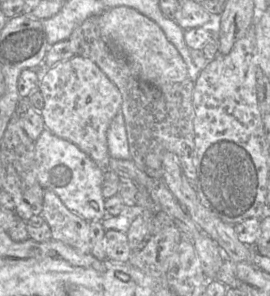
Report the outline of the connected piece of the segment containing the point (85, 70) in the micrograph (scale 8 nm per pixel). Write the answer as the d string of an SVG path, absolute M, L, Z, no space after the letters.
M75 55L48 68L38 82L44 106L40 111L45 127L66 139L90 156L103 170L108 169L111 158L107 130L120 112L122 96L118 88L90 59Z

